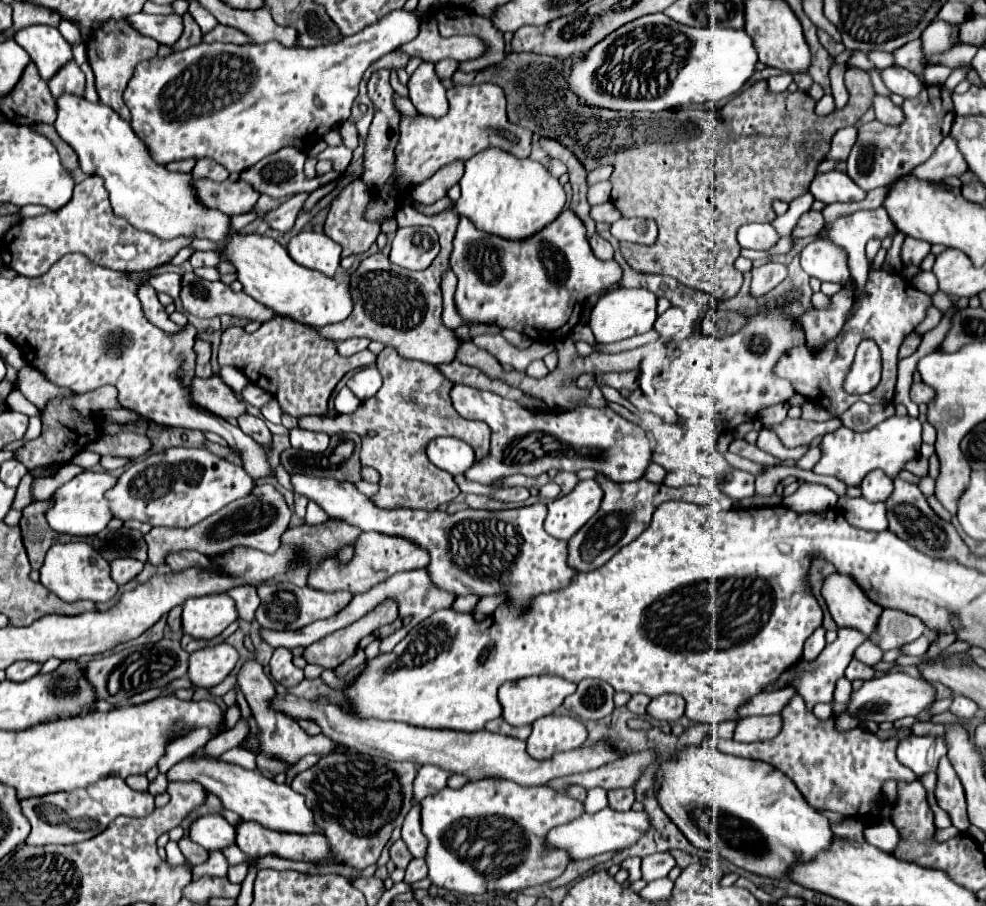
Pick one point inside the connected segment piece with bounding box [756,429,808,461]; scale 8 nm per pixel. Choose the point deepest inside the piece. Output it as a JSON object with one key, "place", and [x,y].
{"place":[768,442]}

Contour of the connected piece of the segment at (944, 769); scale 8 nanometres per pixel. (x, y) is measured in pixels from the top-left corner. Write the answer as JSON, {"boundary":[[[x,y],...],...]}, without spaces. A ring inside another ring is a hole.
{"boundary":[[[946,757],[940,759],[936,775],[938,775],[938,781],[936,781],[934,795],[936,795],[938,805],[950,815],[952,825],[958,827],[962,833],[966,833],[970,823],[968,823],[968,815],[966,815],[964,789],[962,789],[962,783],[960,783],[956,771],[952,769],[952,765]]]}

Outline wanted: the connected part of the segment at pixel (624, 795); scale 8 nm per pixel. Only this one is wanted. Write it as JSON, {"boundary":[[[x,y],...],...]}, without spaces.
{"boundary":[[[630,789],[608,791],[608,801],[614,811],[628,811],[634,805],[634,791]]]}

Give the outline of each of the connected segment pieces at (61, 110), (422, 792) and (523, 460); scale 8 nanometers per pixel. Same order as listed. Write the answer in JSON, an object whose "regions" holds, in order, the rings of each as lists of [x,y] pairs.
{"regions":[[[[60,95],[56,99],[58,135],[76,151],[80,167],[86,175],[100,175],[110,195],[110,203],[118,215],[128,219],[134,227],[150,231],[162,239],[178,235],[196,235],[212,241],[226,237],[230,217],[220,211],[206,209],[192,191],[192,175],[172,173],[164,165],[156,165],[144,143],[114,109],[102,103],[90,103],[76,95]]],[[[424,765],[418,769],[416,781],[414,781],[414,797],[416,801],[422,801],[428,795],[438,793],[440,789],[446,787],[446,781],[452,777],[454,773],[450,771],[440,771],[440,767],[432,767],[432,765]]],[[[454,385],[452,401],[454,409],[464,419],[484,421],[492,431],[488,457],[466,471],[468,479],[484,485],[492,485],[496,479],[518,473],[526,477],[540,477],[554,467],[572,473],[580,469],[594,469],[596,473],[606,475],[610,481],[630,483],[642,479],[652,461],[652,443],[646,431],[622,419],[610,407],[530,411],[524,409],[518,401],[510,401],[490,391],[474,389],[468,385]]]]}

